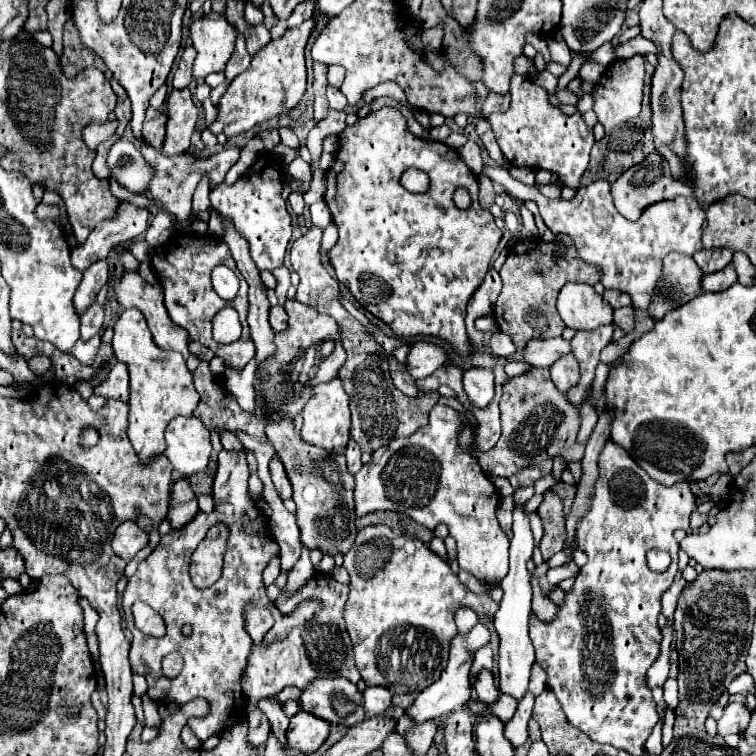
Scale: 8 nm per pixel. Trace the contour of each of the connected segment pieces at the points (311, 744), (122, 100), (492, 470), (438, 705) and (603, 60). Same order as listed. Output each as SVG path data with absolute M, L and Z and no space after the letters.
M300 710L290 720L290 726L286 732L286 744L290 750L310 754L310 752L316 752L324 744L328 734L330 734L328 722Z
M104 68L104 74L106 74L106 78L110 80L110 84L112 84L116 96L118 96L118 104L116 104L116 108L114 108L114 116L116 116L116 120L118 120L118 128L116 128L116 134L114 134L114 136L120 138L120 136L124 134L124 130L126 130L130 118L132 118L132 112L130 112L130 100L128 100L126 90L114 80L114 76L110 74L108 68Z
M536 368L528 374L510 378L502 388L502 436L490 452L478 452L476 458L490 478L510 478L514 472L552 460L556 454L568 456L568 450L576 446L576 434L580 428L578 408L570 404L566 394L556 390L550 380L548 368Z
M480 624L474 626L472 632L470 632L466 638L458 636L456 640L452 640L450 660L448 660L448 666L444 668L440 680L434 682L432 686L428 686L426 690L422 690L422 692L414 698L412 706L406 708L404 714L406 714L414 724L424 724L424 722L428 722L428 720L436 720L436 718L440 718L440 716L444 716L444 714L456 710L456 706L464 706L464 704L470 700L468 672L470 672L470 666L472 666L472 654L474 654L478 648L482 648L484 644L488 644L488 642L490 642L490 632L488 632L486 626L480 626Z
M608 42L608 44L604 44L604 46L600 46L596 52L592 52L592 56L590 56L590 60L596 60L596 62L600 62L602 66L608 66L612 60L614 60L616 56L614 56L614 48L612 48L612 44Z

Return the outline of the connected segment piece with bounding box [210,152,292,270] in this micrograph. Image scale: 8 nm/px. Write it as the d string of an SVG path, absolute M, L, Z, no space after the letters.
M264 152L236 184L232 186L220 184L210 192L212 208L232 218L236 230L250 242L252 260L260 270L274 270L282 266L286 246L292 238L292 218L286 210L286 202L282 200L280 192L282 192L280 166L270 152Z

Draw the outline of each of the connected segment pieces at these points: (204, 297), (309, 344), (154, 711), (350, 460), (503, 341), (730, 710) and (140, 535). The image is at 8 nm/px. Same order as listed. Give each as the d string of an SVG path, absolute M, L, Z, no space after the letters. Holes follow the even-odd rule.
M174 234L164 246L154 248L152 254L152 266L156 270L160 278L160 284L164 288L164 306L172 318L174 324L182 326L188 330L190 340L200 342L202 346L210 348L216 356L224 358L228 368L234 370L242 370L252 358L254 358L254 342L250 340L248 334L248 322L246 322L246 314L248 314L248 284L246 280L240 276L240 272L236 272L236 276L240 278L240 290L238 296L234 300L222 300L214 288L212 288L212 268L224 264L230 270L236 272L236 262L232 262L230 250L226 246L226 242L222 238L216 236L196 236L196 234ZM222 308L234 308L240 316L240 324L242 324L242 336L232 342L232 344L220 344L212 338L212 318L222 310Z
M286 300L284 308L290 320L288 328L276 334L278 352L276 358L268 362L268 370L272 370L268 398L272 398L280 410L288 410L292 416L296 416L308 402L308 394L316 382L328 382L338 376L338 370L344 364L344 348L340 346L338 326L332 322L332 318L316 314L316 310L310 310L310 306L304 306L298 300Z
M142 696L142 702L144 702L144 718L146 718L146 724L152 726L152 728L158 728L158 730L160 730L158 708L152 704L152 700L150 700L148 696Z
M348 440L348 446L346 446L346 452L344 452L344 456L346 456L348 472L350 472L350 474L356 474L356 472L362 468L362 462L360 462L360 456L362 456L362 452L360 452L360 448L356 446L356 442Z
M495 332L489 339L489 347L494 355L509 356L515 353L516 348L508 334Z
M732 702L724 708L724 716L716 724L718 736L722 736L722 730L726 730L724 734L742 734L748 722L750 722L750 712L746 710L746 706Z
M122 522L116 530L116 538L112 540L112 548L126 562L130 562L138 554L138 550L142 550L146 544L148 534L146 530L136 526L136 522Z

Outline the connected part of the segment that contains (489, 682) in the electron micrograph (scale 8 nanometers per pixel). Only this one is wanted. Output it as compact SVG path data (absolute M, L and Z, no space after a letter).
M482 670L478 676L476 676L476 692L478 692L478 696L480 696L480 700L484 702L484 704L494 704L494 702L498 702L498 698L500 698L500 692L498 692L498 688L496 688L496 684L494 684L494 678L492 678L492 674L488 672L488 670Z

